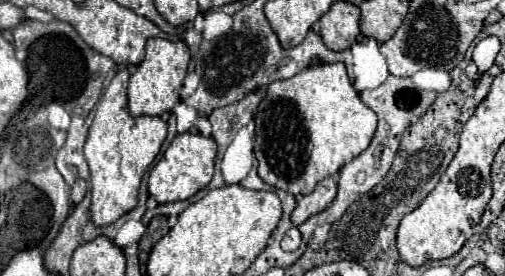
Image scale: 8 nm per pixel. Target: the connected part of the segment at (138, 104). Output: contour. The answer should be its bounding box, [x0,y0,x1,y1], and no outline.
[129,38,189,116]

